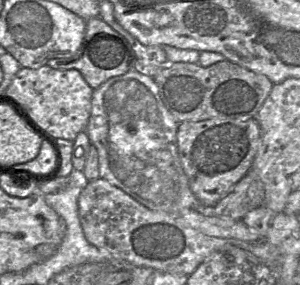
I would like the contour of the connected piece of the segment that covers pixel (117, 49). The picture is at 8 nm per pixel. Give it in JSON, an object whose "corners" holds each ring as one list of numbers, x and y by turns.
{"corners":[[97,16,86,21,83,43,74,56,51,59,46,65,53,69,79,71,87,84,94,90,108,79,134,70,135,61,135,54,127,40,105,23,100,16]]}

